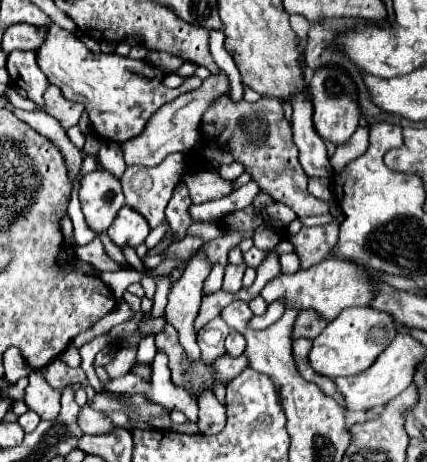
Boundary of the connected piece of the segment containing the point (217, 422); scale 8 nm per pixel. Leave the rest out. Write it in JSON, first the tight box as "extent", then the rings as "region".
{"extent":[198,389,226,435],"region":[[[204,389],[198,397],[198,429],[204,435],[220,433],[226,423],[226,409],[216,399],[216,395],[210,389]]]}

